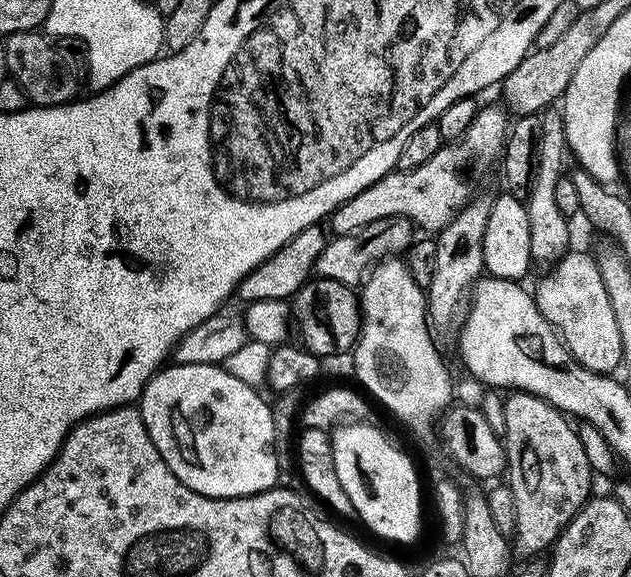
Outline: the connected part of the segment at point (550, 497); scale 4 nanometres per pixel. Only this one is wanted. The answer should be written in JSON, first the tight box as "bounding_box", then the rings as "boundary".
{"bounding_box":[501,391,593,558],"boundary":[[[512,391],[511,396],[503,404],[503,428],[501,439],[503,448],[507,451],[509,465],[509,485],[513,492],[513,502],[516,503],[516,524],[513,533],[513,548],[516,553],[527,558],[535,558],[538,552],[546,553],[558,540],[563,527],[572,520],[587,503],[591,492],[593,473],[585,456],[578,431],[571,428],[572,421],[549,402],[540,396],[528,392]]]}

